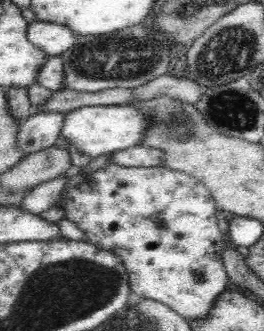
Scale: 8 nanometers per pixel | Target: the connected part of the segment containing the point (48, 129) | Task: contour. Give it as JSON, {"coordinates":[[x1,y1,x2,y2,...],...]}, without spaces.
{"coordinates":[[62,112,31,114,20,123,16,134,17,146,25,156,52,147,58,140,62,119]]}

